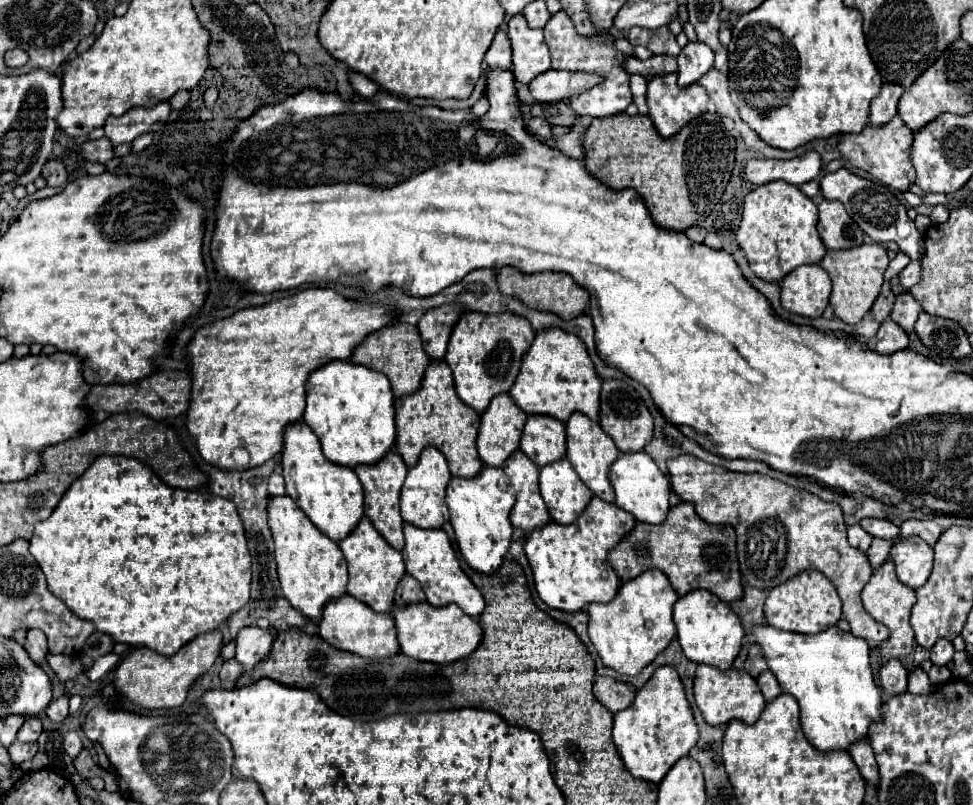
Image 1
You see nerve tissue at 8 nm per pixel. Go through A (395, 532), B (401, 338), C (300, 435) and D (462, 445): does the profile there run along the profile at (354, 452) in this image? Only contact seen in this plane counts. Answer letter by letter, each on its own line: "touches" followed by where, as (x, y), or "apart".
A: touches (374, 463)
B: touches (376, 371)
C: touches (322, 449)
D: touches (395, 424)

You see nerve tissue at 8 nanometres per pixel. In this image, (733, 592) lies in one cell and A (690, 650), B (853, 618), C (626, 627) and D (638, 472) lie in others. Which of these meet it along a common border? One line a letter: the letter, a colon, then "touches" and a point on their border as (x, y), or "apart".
A: touches (706, 590)
B: touches (720, 524)
C: touches (663, 573)
D: touches (655, 524)

